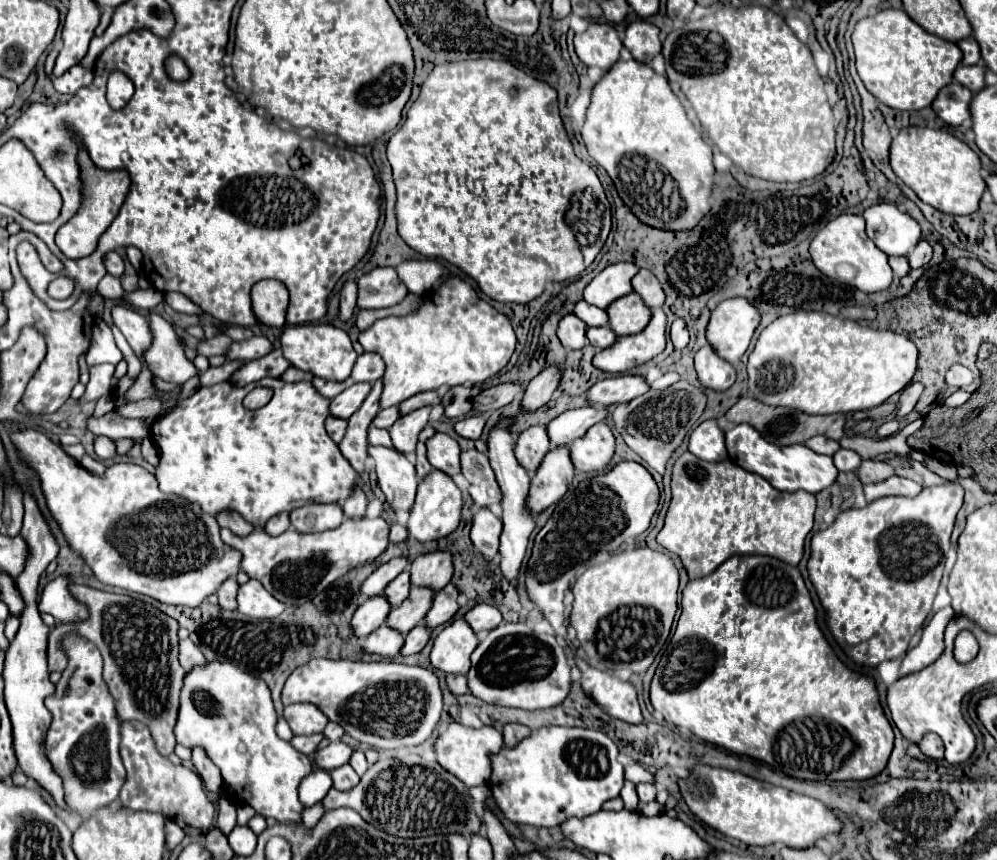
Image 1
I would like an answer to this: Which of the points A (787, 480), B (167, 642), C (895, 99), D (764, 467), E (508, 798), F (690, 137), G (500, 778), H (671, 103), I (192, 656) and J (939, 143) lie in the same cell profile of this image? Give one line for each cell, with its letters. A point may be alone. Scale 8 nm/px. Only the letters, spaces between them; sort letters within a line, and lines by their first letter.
A D
B
C
E G
F H
I
J

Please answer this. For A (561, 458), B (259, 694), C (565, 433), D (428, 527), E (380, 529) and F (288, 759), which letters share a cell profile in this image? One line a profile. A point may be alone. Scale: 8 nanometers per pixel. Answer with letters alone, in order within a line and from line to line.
A
B F
C
D
E

